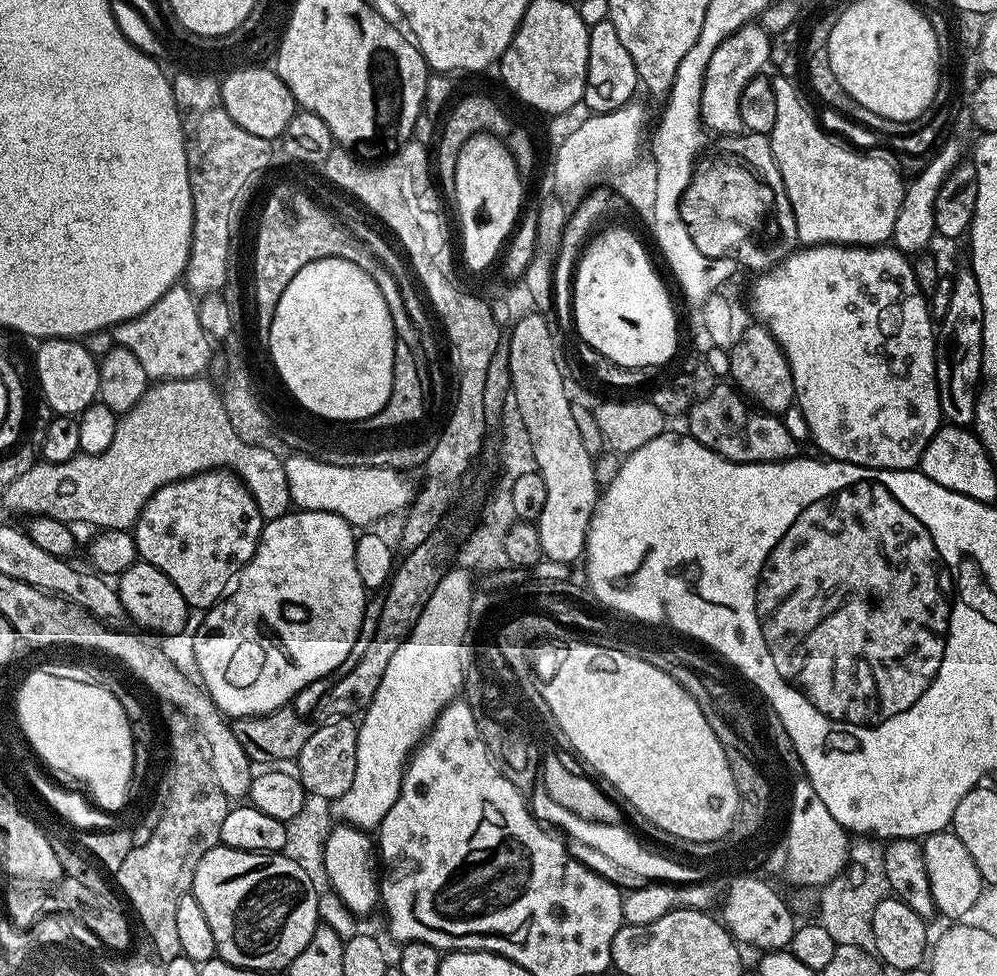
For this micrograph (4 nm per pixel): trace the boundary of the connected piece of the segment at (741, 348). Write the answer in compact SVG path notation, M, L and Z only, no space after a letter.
M753 323L751 327L746 330L743 329L739 333L739 339L730 351L732 358L731 383L755 407L773 414L784 414L788 407L790 409L793 407L796 399L788 359L778 346L778 342L763 324Z

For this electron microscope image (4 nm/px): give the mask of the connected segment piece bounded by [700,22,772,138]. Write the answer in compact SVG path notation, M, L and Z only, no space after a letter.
M759 23L744 24L718 50L714 50L710 58L710 66L706 66L706 78L702 86L702 106L700 119L709 133L717 132L720 138L731 138L744 128L740 117L742 90L752 79L769 67L771 35Z

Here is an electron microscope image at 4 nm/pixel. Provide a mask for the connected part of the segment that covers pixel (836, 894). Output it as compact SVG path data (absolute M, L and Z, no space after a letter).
M871 838L857 839L850 848L848 867L839 876L835 876L819 893L819 896L818 923L830 933L830 938L834 938L836 945L858 946L862 950L875 953L874 926L872 925L874 906L878 906L880 900L889 899L890 896L886 870L883 869L881 845Z

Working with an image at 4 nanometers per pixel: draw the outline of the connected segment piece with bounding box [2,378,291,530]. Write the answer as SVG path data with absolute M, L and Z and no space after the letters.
M199 378L196 382L190 382L189 380L161 380L153 383L146 390L146 394L142 394L142 398L139 402L137 402L129 412L123 413L123 415L117 419L116 429L114 430L114 442L110 442L110 446L106 446L106 450L102 450L102 454L94 454L93 456L85 456L81 454L74 458L70 458L70 462L58 462L57 464L36 462L30 466L30 470L27 470L26 474L19 475L14 482L11 482L9 488L2 493L2 499L4 499L5 506L12 512L25 512L25 517L28 518L49 516L52 519L71 522L73 525L97 524L95 527L100 530L107 530L110 528L122 528L128 530L135 525L136 519L140 517L140 512L146 506L148 499L150 499L151 496L163 486L163 484L185 480L186 478L197 476L203 472L227 470L236 473L236 475L244 481L244 485L250 490L250 494L258 506L258 510L263 514L265 521L270 521L279 516L286 515L290 510L291 498L286 491L286 470L284 469L284 465L278 465L276 460L274 460L272 456L269 456L268 452L257 451L256 448L247 448L243 444L240 444L240 440L236 439L236 435L232 432L232 428L229 428L228 420L225 420L223 398L218 391L217 385L212 385L211 382L206 379L208 378Z

